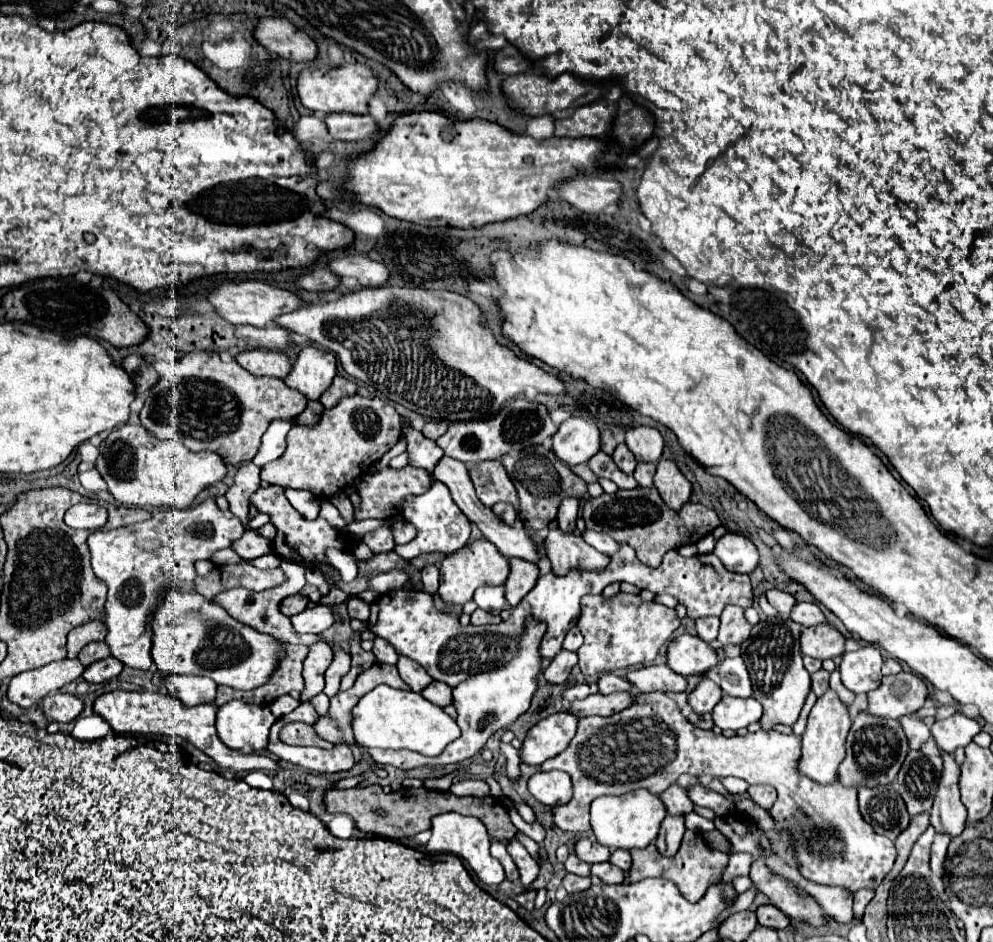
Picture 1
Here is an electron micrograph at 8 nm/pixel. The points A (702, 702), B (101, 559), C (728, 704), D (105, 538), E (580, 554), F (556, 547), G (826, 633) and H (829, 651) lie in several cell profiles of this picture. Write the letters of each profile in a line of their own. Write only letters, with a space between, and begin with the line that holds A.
A
B D
C
E F
G H

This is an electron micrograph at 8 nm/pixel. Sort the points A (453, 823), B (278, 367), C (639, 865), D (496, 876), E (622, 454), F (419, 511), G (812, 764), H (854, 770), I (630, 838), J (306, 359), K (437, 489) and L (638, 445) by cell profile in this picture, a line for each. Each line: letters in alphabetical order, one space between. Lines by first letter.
A D
B
C
E
F K
G
H
I
J
L

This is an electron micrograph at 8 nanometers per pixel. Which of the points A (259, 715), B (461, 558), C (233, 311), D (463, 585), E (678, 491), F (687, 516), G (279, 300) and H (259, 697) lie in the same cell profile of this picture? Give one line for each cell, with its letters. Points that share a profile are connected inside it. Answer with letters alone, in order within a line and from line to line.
A
B D
C G
E
F
H

